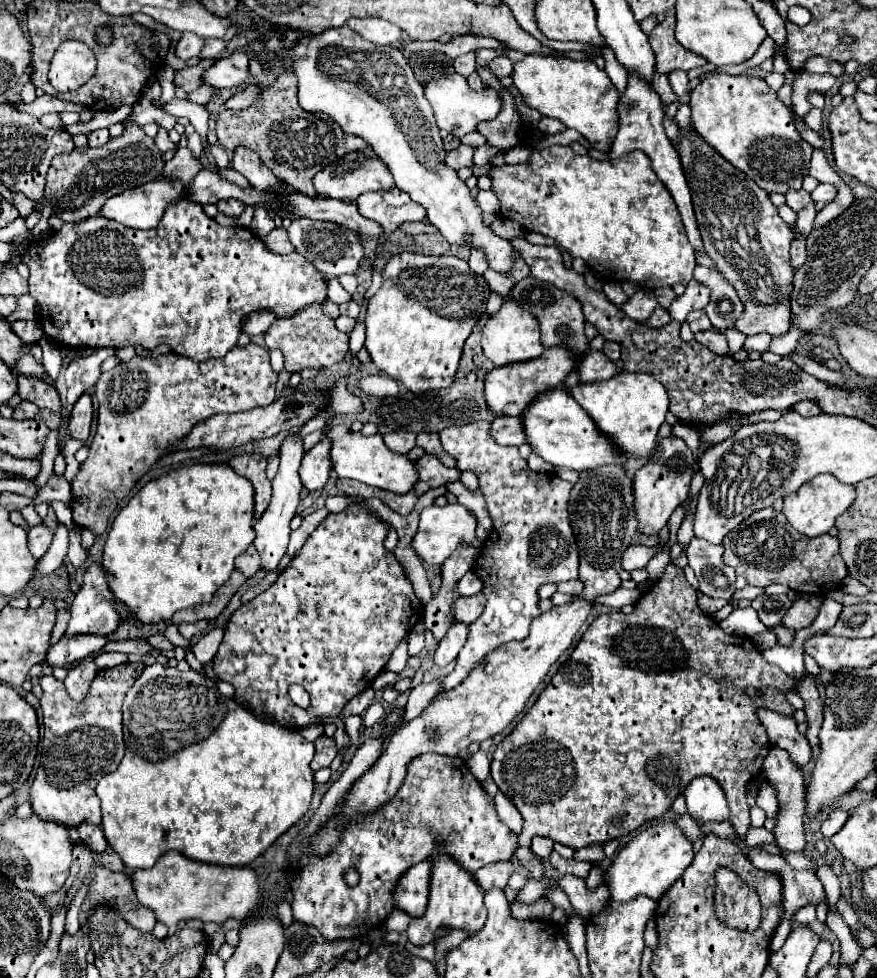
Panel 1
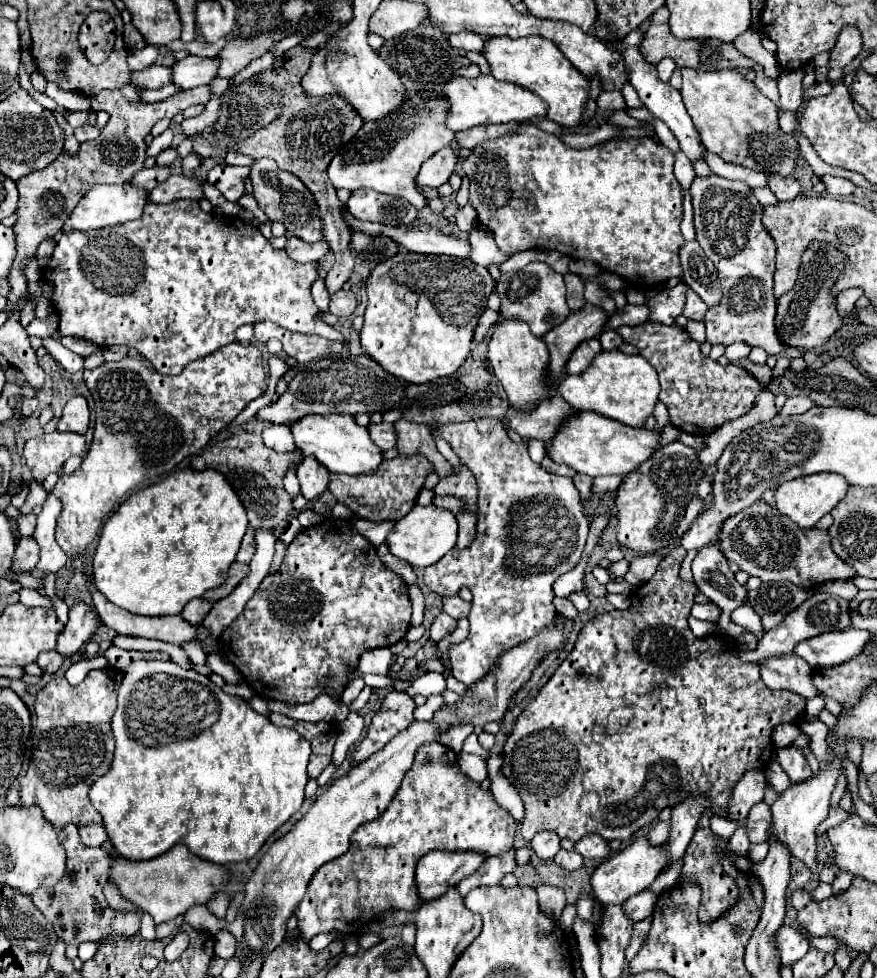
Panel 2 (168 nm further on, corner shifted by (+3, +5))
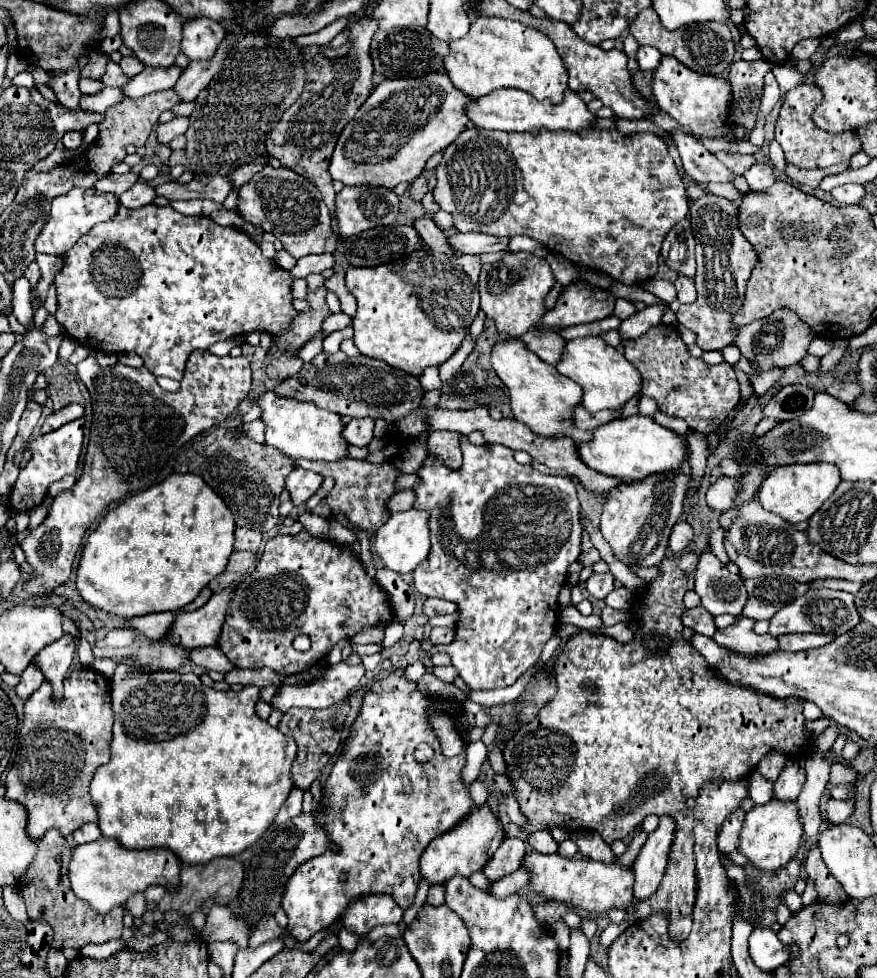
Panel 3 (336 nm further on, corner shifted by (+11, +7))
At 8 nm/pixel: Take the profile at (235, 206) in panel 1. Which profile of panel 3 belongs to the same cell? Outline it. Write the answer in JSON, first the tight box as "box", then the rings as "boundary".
{"box":[230,156,268,188],"boundary":[[[258,156],[256,158],[256,162],[250,162],[250,164],[244,164],[242,168],[238,168],[236,172],[232,172],[230,174],[230,180],[234,182],[234,186],[236,188],[240,188],[242,184],[246,184],[256,172],[260,172],[264,166],[268,164],[268,158],[266,156]]]}

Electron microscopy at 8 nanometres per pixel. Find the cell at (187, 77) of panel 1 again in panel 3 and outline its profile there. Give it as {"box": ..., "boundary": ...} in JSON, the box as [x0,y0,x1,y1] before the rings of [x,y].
{"box":[100,60,130,88],"boundary":[[[108,60],[108,66],[106,66],[106,72],[104,72],[104,80],[100,80],[104,86],[114,86],[114,88],[120,88],[124,86],[124,82],[128,82],[130,78],[122,74],[120,66],[112,60]]]}

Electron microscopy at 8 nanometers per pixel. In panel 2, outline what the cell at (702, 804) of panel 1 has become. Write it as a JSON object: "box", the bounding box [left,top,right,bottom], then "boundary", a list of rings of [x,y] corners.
{"box":[666,800,708,864],"boundary":[[[684,800],[672,808],[672,832],[670,840],[666,842],[670,864],[674,864],[686,852],[696,832],[696,824],[700,822],[700,812],[704,812],[704,808],[708,808],[708,800]]]}

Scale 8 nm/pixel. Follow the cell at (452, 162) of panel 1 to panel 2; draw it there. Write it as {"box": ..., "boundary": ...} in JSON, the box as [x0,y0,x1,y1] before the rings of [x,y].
{"box":[418,146,460,188],"boundary":[[[448,146],[436,152],[434,156],[430,156],[418,172],[418,182],[424,186],[432,186],[432,188],[438,188],[444,182],[448,182],[450,174],[454,172],[454,166],[458,164],[458,152],[460,148]]]}

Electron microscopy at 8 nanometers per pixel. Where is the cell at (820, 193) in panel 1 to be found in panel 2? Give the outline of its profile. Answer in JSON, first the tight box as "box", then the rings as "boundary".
{"box":[820,174,854,198],"boundary":[[[828,174],[820,176],[820,180],[824,182],[826,192],[828,192],[830,196],[836,196],[836,198],[840,196],[840,198],[844,198],[844,196],[850,196],[850,194],[854,192],[854,184],[852,184],[850,180],[836,178],[836,176],[828,176]]]}

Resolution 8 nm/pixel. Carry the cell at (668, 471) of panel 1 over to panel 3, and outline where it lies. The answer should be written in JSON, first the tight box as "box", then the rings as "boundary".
{"box":[600,472,690,566],"boundary":[[[684,472],[654,474],[640,482],[624,484],[612,490],[604,502],[600,532],[610,544],[614,556],[626,566],[656,566],[666,556],[672,526],[682,514],[682,500],[690,476]]]}

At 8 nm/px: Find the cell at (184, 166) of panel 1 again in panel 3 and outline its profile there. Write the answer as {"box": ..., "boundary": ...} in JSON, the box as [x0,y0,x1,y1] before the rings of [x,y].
{"box":[94,172,138,194],"boundary":[[[128,172],[128,174],[122,174],[122,176],[118,176],[118,174],[108,174],[108,176],[104,176],[100,182],[96,182],[96,186],[94,186],[94,190],[98,190],[98,192],[110,192],[110,194],[122,194],[124,190],[128,190],[130,186],[134,186],[138,182],[138,174],[132,174],[132,172]]]}

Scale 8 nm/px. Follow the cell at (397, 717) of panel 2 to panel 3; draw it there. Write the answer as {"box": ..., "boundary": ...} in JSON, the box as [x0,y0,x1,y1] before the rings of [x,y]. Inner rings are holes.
{"box":[282,668,474,942],"boundary":[[[398,668],[392,674],[376,680],[364,698],[366,700],[362,700],[360,716],[354,720],[348,740],[342,748],[342,756],[336,760],[324,784],[322,812],[318,814],[318,826],[336,846],[340,846],[340,850],[326,850],[324,854],[302,862],[296,868],[296,874],[288,878],[288,886],[284,886],[282,908],[288,916],[288,932],[300,942],[332,926],[352,900],[366,894],[388,894],[402,910],[410,908],[420,880],[420,854],[436,836],[454,828],[474,808],[470,792],[460,780],[460,770],[466,764],[464,754],[456,758],[444,758],[440,740],[436,738],[432,722],[428,720],[430,712],[444,712],[456,724],[460,724],[460,718],[464,716],[462,704],[448,698],[426,696],[418,690],[416,682],[404,678],[404,668]],[[422,742],[434,748],[434,756],[426,764],[414,760],[414,750]],[[342,872],[348,874],[346,882],[340,880]]]}

